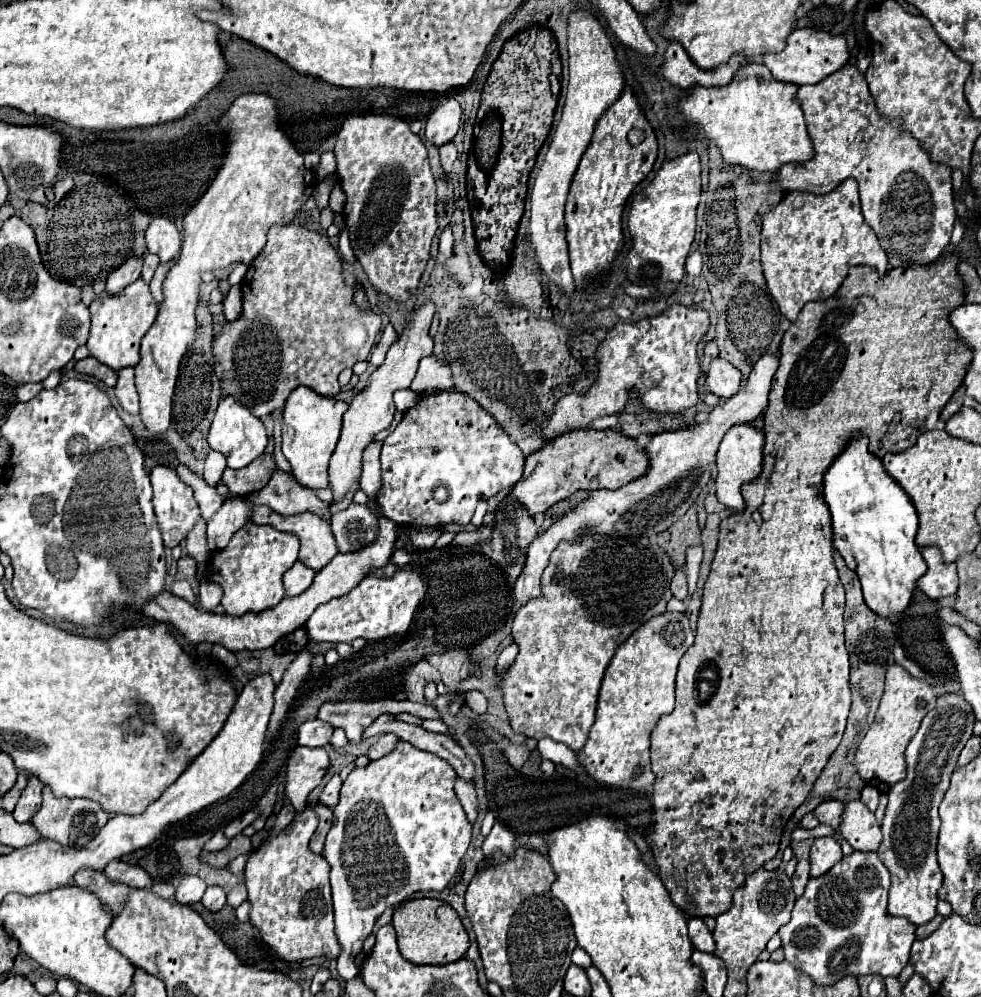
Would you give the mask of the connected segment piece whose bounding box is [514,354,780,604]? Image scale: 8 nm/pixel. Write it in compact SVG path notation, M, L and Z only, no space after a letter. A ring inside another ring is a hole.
M762 354L748 376L748 382L728 400L718 404L706 422L692 424L688 428L656 434L652 442L646 446L646 454L650 458L648 472L618 488L618 490L596 490L590 494L586 502L582 502L572 512L564 514L558 522L554 522L542 536L538 536L530 548L528 558L522 574L518 576L514 584L514 596L522 604L526 604L530 598L540 596L540 578L548 564L548 558L552 550L558 546L558 542L568 540L574 542L578 528L594 528L598 534L620 534L620 536L656 536L664 532L668 526L672 526L678 518L686 514L686 510L696 502L700 492L710 482L712 466L716 464L716 452L718 444L722 442L722 436L734 426L734 424L752 424L768 404L768 394L772 386L772 376L778 368L780 356L778 354Z

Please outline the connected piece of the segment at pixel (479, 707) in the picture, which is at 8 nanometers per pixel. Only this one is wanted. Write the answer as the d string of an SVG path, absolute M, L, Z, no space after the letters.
M472 690L472 692L468 692L468 696L466 696L466 706L470 706L476 714L484 714L488 702L486 702L486 696L484 696L482 692Z

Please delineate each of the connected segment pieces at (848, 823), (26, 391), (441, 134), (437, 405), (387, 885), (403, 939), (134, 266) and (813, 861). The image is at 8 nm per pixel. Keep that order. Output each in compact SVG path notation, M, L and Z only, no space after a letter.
M860 800L848 802L844 806L840 830L842 830L842 836L850 842L854 850L876 852L878 846L882 844L880 822Z
M22 384L18 388L18 400L30 400L42 390L42 384Z
M446 98L426 122L426 140L434 146L452 142L460 128L460 104L454 98Z
M444 390L430 396L422 396L414 408L410 408L398 428L384 440L382 448L382 488L374 502L380 506L380 514L396 524L410 524L414 528L468 524L480 500L490 500L506 486L520 480L524 468L522 450L508 438L498 422L476 404L470 396Z
M398 740L390 754L370 762L366 768L354 768L342 784L340 802L334 808L332 828L324 846L324 858L332 866L330 884L334 898L336 938L342 948L336 972L342 980L352 980L358 974L354 958L362 950L364 940L372 934L374 922L386 908L402 904L420 890L440 892L456 874L472 840L472 826L466 820L466 812L454 792L454 784L456 772L446 760L430 752L422 752L406 740Z
M434 898L410 900L394 912L392 924L398 934L400 954L414 964L444 966L462 958L470 948L470 938L466 928L462 926L458 912L444 900L434 900Z
M144 256L126 260L120 268L116 268L116 270L108 276L108 280L106 280L106 290L108 290L110 294L118 294L118 292L122 292L130 282L138 280L138 278L140 278L140 272L142 272L142 258L144 258Z
M816 838L810 848L810 878L826 874L836 862L842 860L842 850L834 838Z

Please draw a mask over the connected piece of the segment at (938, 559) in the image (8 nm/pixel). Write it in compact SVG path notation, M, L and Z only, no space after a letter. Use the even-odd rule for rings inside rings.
M936 546L920 548L920 554L926 562L924 576L916 582L916 586L930 598L938 600L942 596L954 596L958 590L958 574L956 564L944 564L940 550Z

